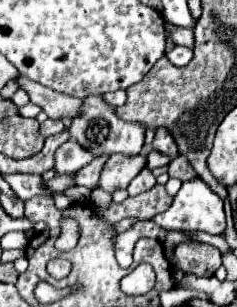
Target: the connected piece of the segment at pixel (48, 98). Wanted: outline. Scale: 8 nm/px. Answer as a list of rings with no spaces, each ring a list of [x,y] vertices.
[[[26,76],[18,78],[20,88],[24,88],[30,94],[30,100],[34,104],[38,104],[48,118],[52,120],[62,120],[62,118],[76,118],[82,112],[82,102],[80,98],[68,96],[68,94],[60,94],[52,88],[44,88],[32,80],[28,80]]]

